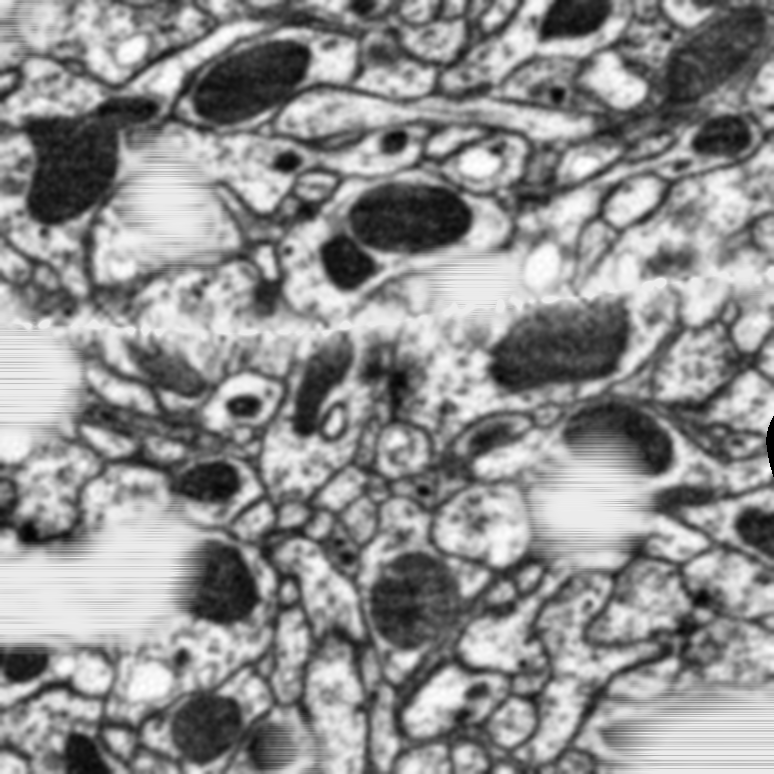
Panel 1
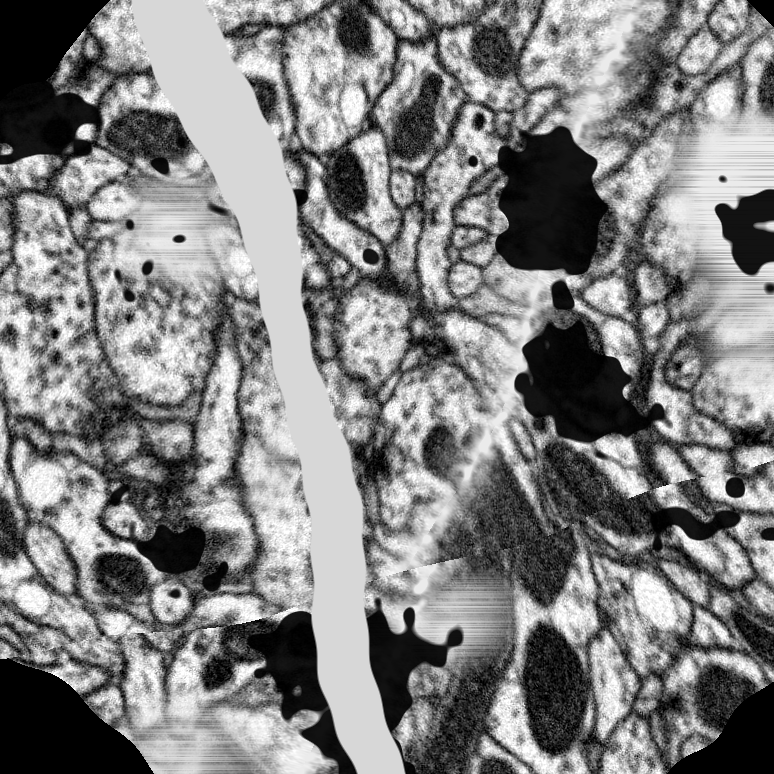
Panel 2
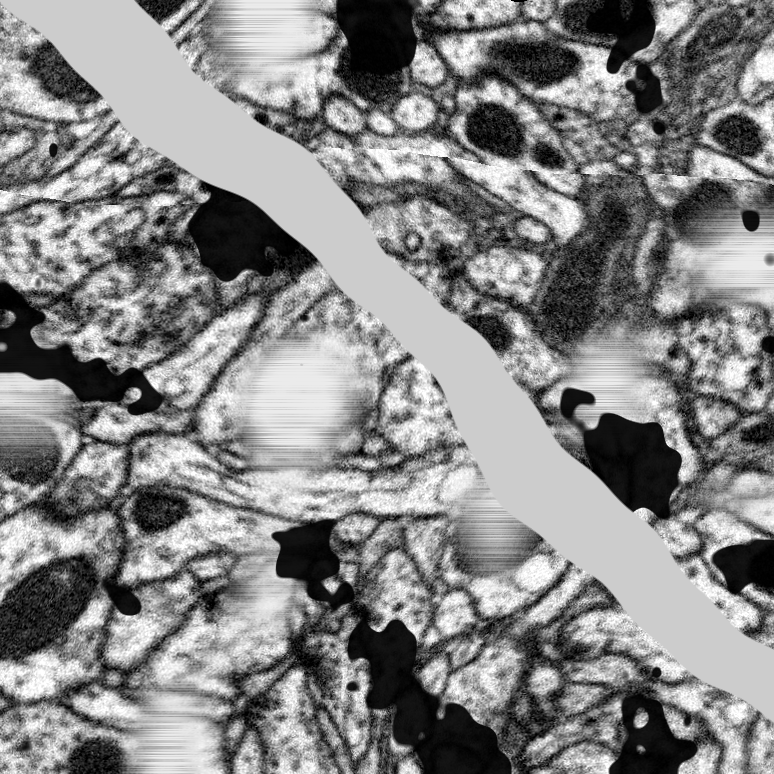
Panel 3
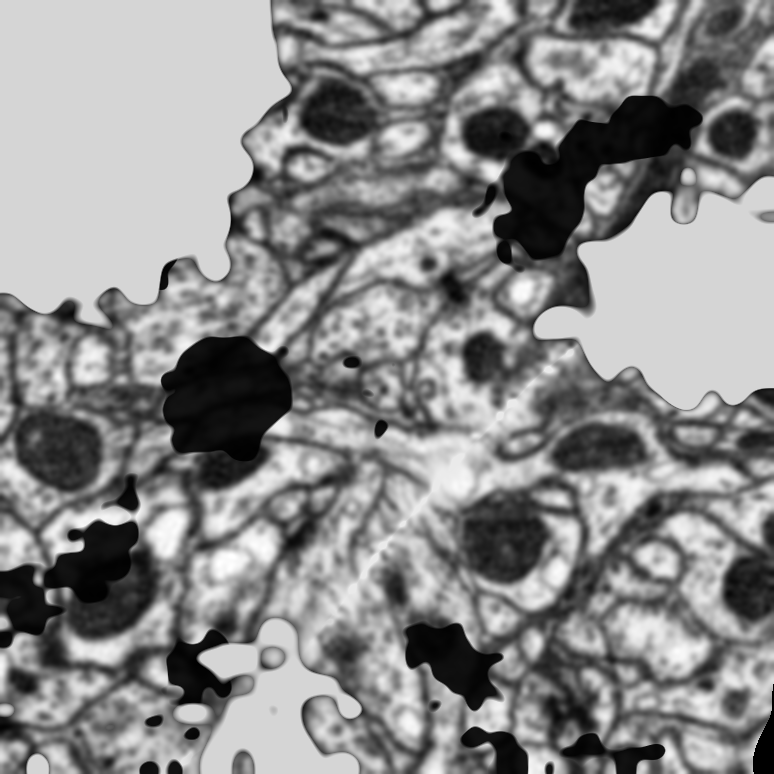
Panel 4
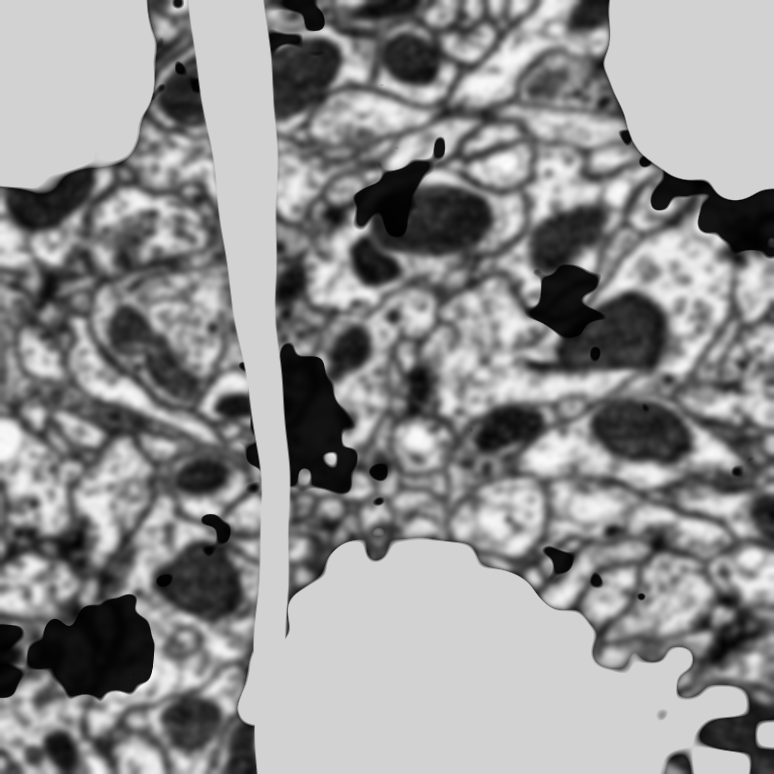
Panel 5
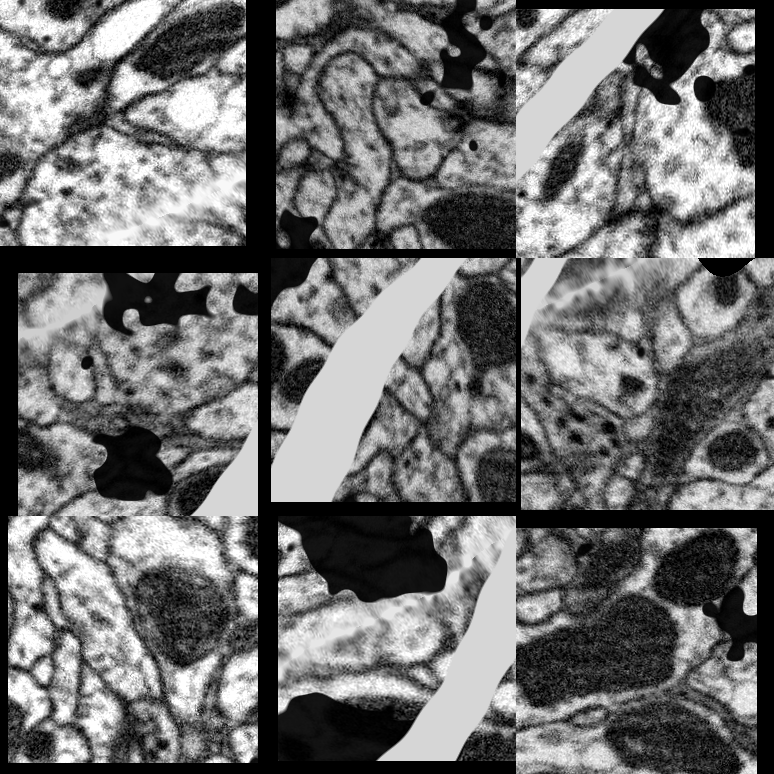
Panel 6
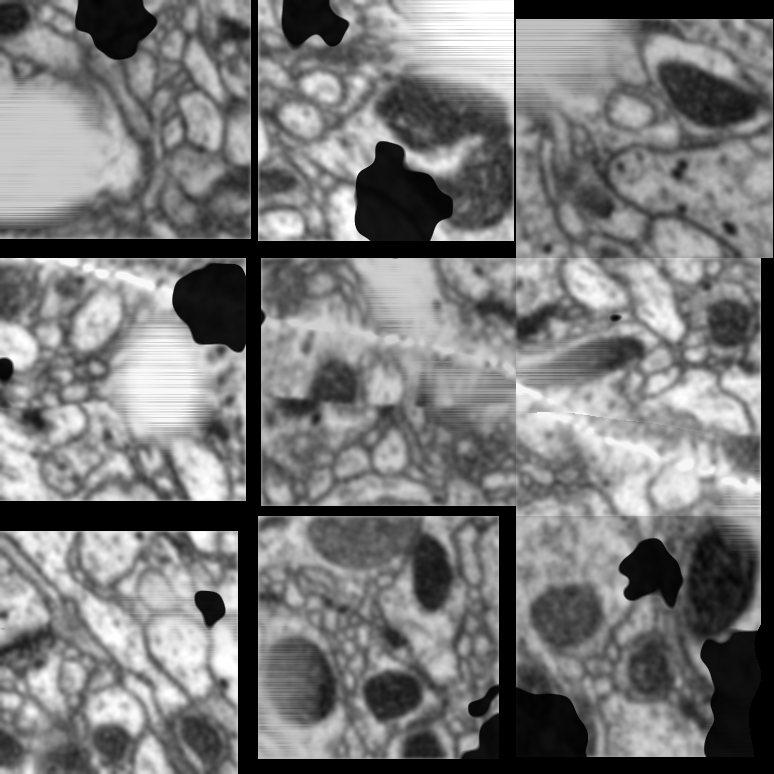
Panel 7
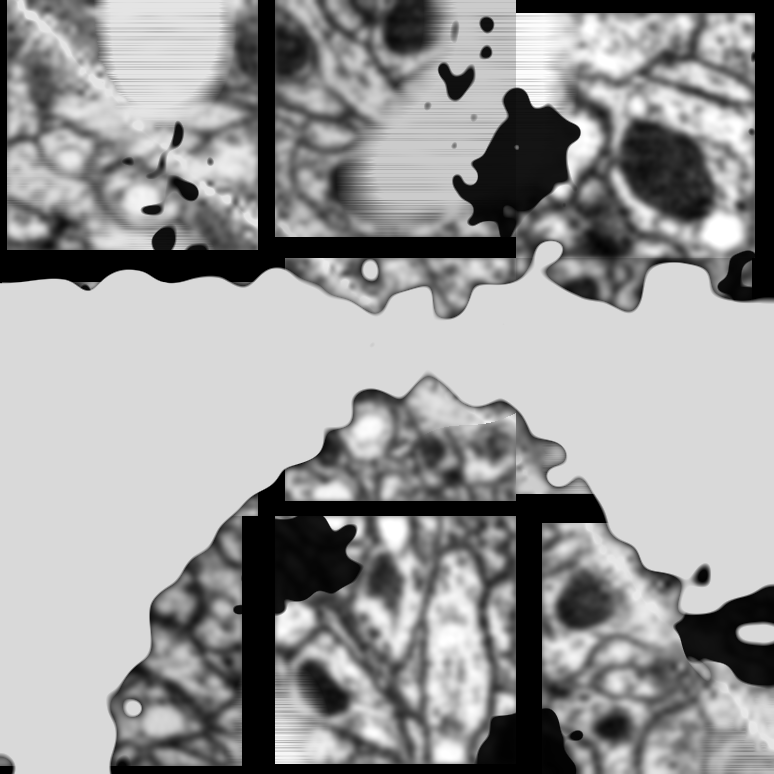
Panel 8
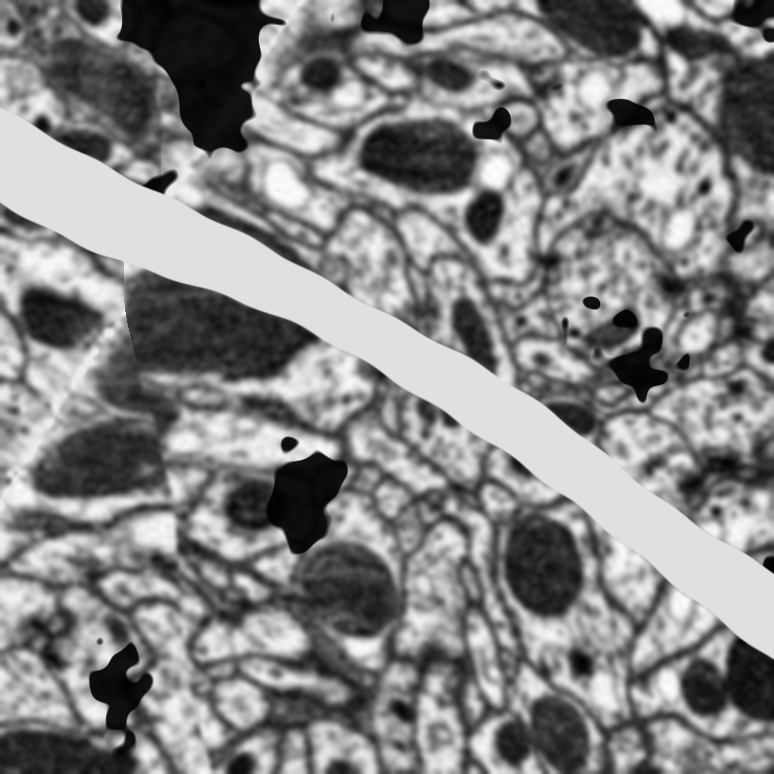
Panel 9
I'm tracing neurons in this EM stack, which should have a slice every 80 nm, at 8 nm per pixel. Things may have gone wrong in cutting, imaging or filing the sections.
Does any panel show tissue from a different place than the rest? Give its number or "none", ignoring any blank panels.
7

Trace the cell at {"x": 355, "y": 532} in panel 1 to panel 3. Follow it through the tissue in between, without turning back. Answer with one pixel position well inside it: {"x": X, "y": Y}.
{"x": 354, "y": 529}

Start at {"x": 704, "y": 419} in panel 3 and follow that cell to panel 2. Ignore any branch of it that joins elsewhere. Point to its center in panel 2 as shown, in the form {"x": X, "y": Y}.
{"x": 692, "y": 585}

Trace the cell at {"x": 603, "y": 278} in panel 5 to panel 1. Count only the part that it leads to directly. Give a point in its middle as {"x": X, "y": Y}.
{"x": 596, "y": 237}

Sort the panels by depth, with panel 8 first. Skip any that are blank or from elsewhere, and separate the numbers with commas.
8, 5, 1, 9, 6, 2, 4, 3

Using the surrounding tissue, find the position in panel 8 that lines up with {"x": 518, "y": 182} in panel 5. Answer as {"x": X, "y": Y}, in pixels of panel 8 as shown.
{"x": 303, "y": 149}

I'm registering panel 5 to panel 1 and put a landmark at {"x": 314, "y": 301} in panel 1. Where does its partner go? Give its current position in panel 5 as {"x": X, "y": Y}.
{"x": 337, "y": 301}

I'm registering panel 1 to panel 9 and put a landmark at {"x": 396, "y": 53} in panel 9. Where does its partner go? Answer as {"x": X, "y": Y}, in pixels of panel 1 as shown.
{"x": 431, "y": 123}

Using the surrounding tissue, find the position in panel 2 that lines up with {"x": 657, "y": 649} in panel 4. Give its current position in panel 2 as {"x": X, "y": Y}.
{"x": 754, "y": 397}

